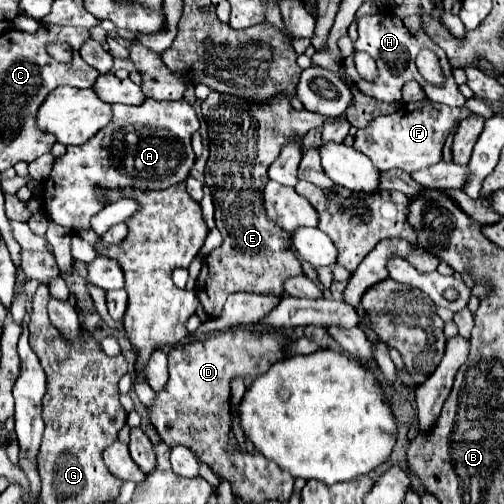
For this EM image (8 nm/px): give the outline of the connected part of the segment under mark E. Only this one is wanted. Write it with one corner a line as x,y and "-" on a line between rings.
210,92
210,96
202,102
202,114
208,124
210,134
210,158
206,166
206,184
212,188
214,206
216,206
216,226
222,232
222,246
216,248
202,264
202,272
196,280
196,294
200,304
204,306
210,318
218,318
222,306
232,292
256,292
256,294
284,294
284,280
290,276
302,274
300,262
292,252
290,234
276,226
270,218
264,216
264,186
268,178
268,166
278,158
284,142
292,140
292,136
302,136
312,128
324,126
324,122
334,122
336,118
324,118
316,112
294,110
290,106
290,98
276,96
266,104
250,104
242,98
220,96
218,92

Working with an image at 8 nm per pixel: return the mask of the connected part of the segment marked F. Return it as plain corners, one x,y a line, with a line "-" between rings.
412,102
412,104
406,104
406,108
402,110
402,106
390,114
390,116
378,116
374,118
366,128
358,130
356,132
356,138
354,138
354,148
362,154
366,154
372,164
378,168
378,170
394,170
394,168
400,168
408,174
416,172
416,170
422,170
422,168
428,168
428,166
434,166
442,160
442,146
446,142
446,136
449,135
451,129
456,123
460,123
464,118
469,116
472,112
465,108
450,108
446,104
440,104
440,102

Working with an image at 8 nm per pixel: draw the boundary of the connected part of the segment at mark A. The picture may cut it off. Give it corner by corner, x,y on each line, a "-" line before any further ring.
146,98
142,106
116,104
114,118
106,128
80,146
68,146
68,152
56,158
44,182
48,216
72,232
90,230
90,218
104,208
94,194
96,186
162,190
186,180
196,162
190,138
198,128
198,116
186,100
156,102

